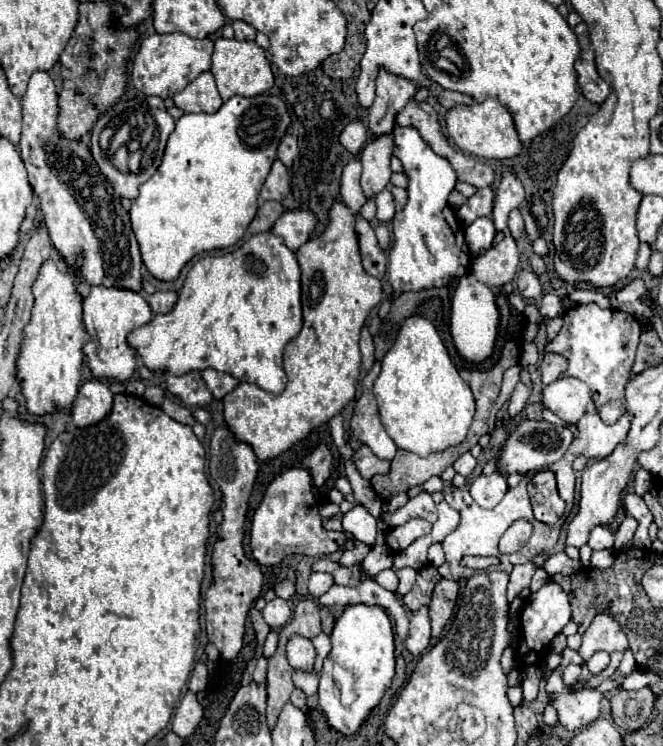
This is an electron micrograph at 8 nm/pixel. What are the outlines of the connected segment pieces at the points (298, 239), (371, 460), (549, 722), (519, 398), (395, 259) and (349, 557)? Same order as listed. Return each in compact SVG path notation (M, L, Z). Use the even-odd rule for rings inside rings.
M288 210L278 218L272 232L276 236L282 236L286 246L296 252L302 244L306 244L310 240L312 232L316 230L316 224L318 224L318 216L314 212L310 212L310 210Z
M360 446L360 448L356 450L354 462L356 462L358 472L360 472L364 478L372 478L372 476L376 476L376 474L388 474L388 472L390 472L390 462L378 458L368 446Z
M548 698L548 704L546 704L544 712L542 712L542 724L544 724L544 728L550 728L550 730L558 726L558 712L554 708L552 698Z
M522 368L520 372L520 380L512 392L512 398L510 398L510 406L508 406L508 414L510 416L516 416L524 410L526 402L528 402L528 396L532 392L532 382L530 382L530 376L528 376L528 370Z
M396 126L394 132L394 156L402 162L404 174L408 176L408 202L401 212L395 214L393 223L393 242L388 258L388 278L394 288L394 294L402 294L408 290L424 290L424 288L436 288L436 286L446 286L450 278L464 276L468 272L470 264L470 252L464 242L464 226L456 220L454 212L448 206L448 196L454 190L456 184L456 172L452 164L438 156L430 144L420 136L420 132L412 126Z
M344 531L344 534L347 539L354 542L354 547L343 552L339 563L346 567L361 564L362 560L364 560L369 553L370 547L362 544L362 542L358 542L358 540L356 540L350 532Z

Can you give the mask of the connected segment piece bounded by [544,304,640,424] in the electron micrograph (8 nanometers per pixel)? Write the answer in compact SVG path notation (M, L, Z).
M580 304L566 310L562 330L546 342L544 352L560 354L568 360L568 368L560 376L572 376L588 384L600 418L606 424L616 422L626 412L624 386L634 362L640 338L640 324L632 314L616 308L602 310L598 304Z

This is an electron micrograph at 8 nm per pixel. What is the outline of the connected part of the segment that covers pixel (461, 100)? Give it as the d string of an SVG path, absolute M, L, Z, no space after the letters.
M442 90L440 92L440 96L438 96L438 102L448 110L448 108L452 108L452 106L460 106L460 104L466 104L466 106L470 106L474 100L472 100L472 96L468 96L468 94L462 94L462 92L454 92L454 90Z

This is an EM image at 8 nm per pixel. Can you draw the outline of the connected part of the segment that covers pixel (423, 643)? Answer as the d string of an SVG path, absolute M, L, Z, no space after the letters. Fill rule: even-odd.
M420 608L418 612L412 614L410 618L410 630L408 638L404 640L404 646L416 656L422 654L430 644L430 618L428 618L428 608Z

